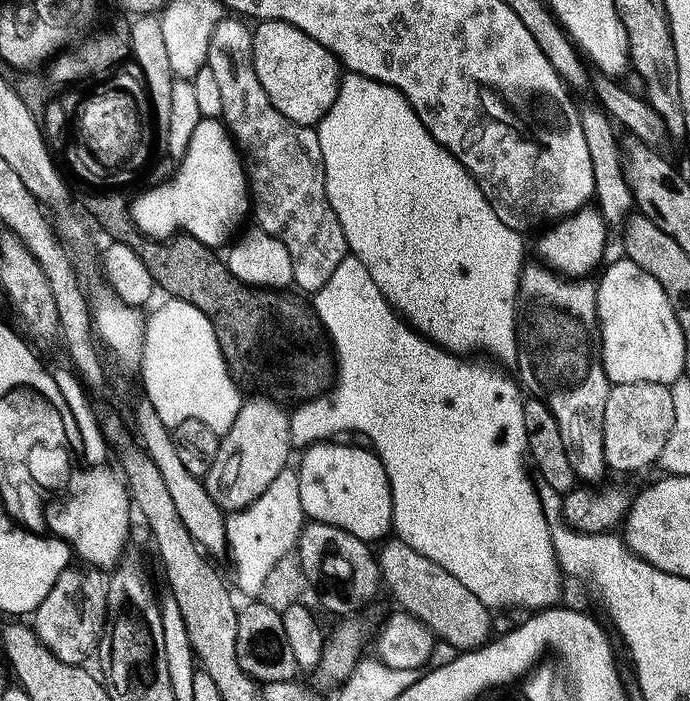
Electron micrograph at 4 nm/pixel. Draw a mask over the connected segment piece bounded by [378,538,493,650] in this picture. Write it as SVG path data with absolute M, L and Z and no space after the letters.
M399 538L385 539L379 545L378 559L383 587L386 592L388 588L389 594L396 599L395 607L421 620L433 637L457 650L481 648L488 643L493 635L493 613L481 602L478 594L470 594L454 574L442 570L438 562L430 562L430 558L418 554L418 550Z

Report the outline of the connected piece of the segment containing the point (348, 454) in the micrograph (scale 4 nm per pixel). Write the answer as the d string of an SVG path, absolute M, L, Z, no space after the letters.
M328 443L307 445L298 465L298 489L305 517L333 524L365 542L383 541L393 527L392 491L382 462L371 447Z

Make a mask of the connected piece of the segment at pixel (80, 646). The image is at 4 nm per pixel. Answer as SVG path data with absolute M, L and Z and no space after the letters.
M69 566L64 569L58 582L50 590L50 594L46 594L46 598L42 598L36 611L31 613L30 625L43 646L46 646L46 649L50 650L54 657L60 658L62 662L83 665L86 661L84 659L95 650L96 643L99 640L101 643L102 637L105 635L110 609L108 607L108 582L105 573L101 569L91 566L79 567Z

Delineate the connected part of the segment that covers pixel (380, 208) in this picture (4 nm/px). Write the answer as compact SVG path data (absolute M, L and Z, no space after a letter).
M348 72L341 79L336 100L330 106L328 113L321 118L316 133L318 142L322 146L326 194L334 214L338 214L338 222L342 222L342 230L346 234L349 253L358 257L362 266L366 266L370 276L383 292L385 299L416 331L427 336L432 343L448 352L457 354L489 352L490 355L497 356L497 358L492 357L497 361L515 361L516 295L520 289L520 270L526 263L526 257L524 257L525 237L510 226L506 226L506 222L502 222L502 218L498 218L498 214L494 214L490 202L482 194L476 179L429 134L426 126L422 126L418 114L414 114L410 102L406 102L404 95L389 84L383 84L374 78L360 76L356 72Z

